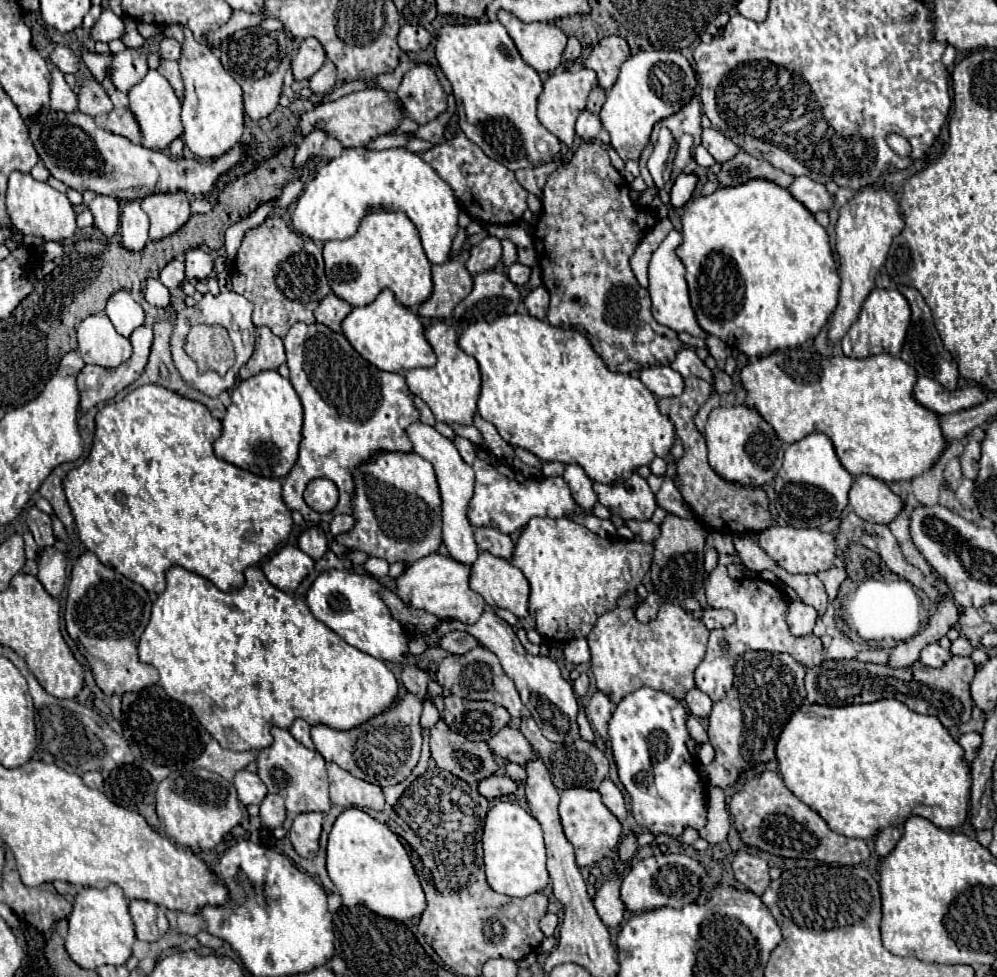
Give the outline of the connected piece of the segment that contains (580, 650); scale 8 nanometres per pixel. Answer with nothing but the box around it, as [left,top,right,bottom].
[564,639,590,665]

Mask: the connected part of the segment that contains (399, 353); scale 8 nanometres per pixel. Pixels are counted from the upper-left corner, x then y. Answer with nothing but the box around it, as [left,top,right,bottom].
[342,289,436,375]

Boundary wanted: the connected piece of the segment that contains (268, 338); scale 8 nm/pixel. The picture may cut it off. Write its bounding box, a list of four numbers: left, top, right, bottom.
[240,327,286,379]

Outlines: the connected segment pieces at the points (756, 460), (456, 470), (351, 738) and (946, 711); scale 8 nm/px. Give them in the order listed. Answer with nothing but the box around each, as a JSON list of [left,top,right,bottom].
[[706,405,782,487],[408,423,478,565],[312,693,422,787],[806,657,976,727]]

